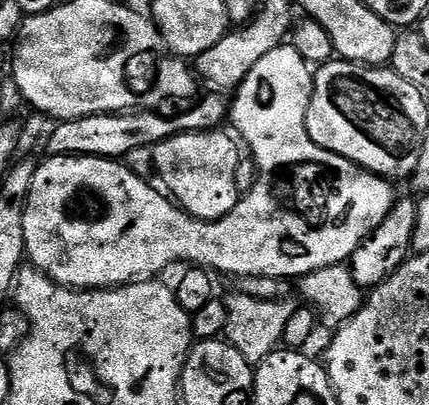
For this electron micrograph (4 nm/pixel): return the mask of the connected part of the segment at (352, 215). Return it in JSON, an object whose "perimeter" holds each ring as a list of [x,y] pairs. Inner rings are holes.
{"perimeter":[[[283,45],[281,47],[277,47],[276,49],[272,49],[272,53],[268,53],[265,57],[260,57],[260,61],[256,61],[256,65],[252,69],[252,73],[248,73],[248,77],[244,77],[244,81],[236,88],[232,95],[232,123],[234,119],[234,127],[236,130],[242,134],[241,142],[245,144],[247,143],[250,146],[249,154],[252,156],[254,161],[254,166],[258,168],[258,181],[252,185],[252,189],[250,191],[245,192],[239,198],[238,203],[232,210],[229,211],[224,217],[220,217],[219,219],[215,219],[213,221],[207,221],[204,219],[196,219],[193,215],[186,214],[185,211],[182,210],[181,207],[178,206],[177,202],[173,198],[167,197],[157,186],[149,187],[151,184],[147,182],[147,180],[140,178],[136,173],[132,173],[129,169],[126,168],[125,162],[115,161],[112,159],[97,159],[96,157],[92,157],[91,155],[56,155],[50,158],[47,158],[44,161],[38,163],[38,172],[34,174],[34,180],[32,181],[32,189],[30,190],[30,196],[28,197],[28,201],[26,202],[26,212],[24,213],[24,241],[26,242],[26,253],[29,259],[29,262],[33,264],[33,266],[37,267],[38,270],[43,271],[44,274],[47,275],[48,278],[53,281],[53,283],[58,283],[62,287],[72,287],[79,291],[105,291],[111,287],[125,287],[127,283],[133,283],[135,281],[150,281],[155,277],[161,276],[158,275],[161,273],[165,267],[170,267],[173,263],[186,263],[182,265],[193,265],[195,267],[200,267],[203,269],[209,269],[211,272],[217,273],[219,276],[222,275],[238,275],[237,278],[239,280],[243,279],[251,279],[252,277],[272,277],[273,279],[289,279],[291,281],[301,280],[303,275],[307,275],[308,273],[312,273],[313,271],[319,271],[320,269],[324,269],[325,267],[336,267],[342,264],[345,264],[347,260],[349,260],[350,256],[354,254],[354,250],[358,248],[359,245],[363,243],[366,238],[374,232],[374,230],[380,225],[380,221],[384,221],[384,217],[388,217],[388,213],[395,205],[396,202],[396,194],[394,195],[394,191],[392,188],[391,180],[384,179],[380,175],[374,175],[370,171],[365,171],[362,167],[357,167],[352,161],[348,161],[344,157],[340,157],[336,153],[332,153],[331,151],[325,151],[323,147],[320,145],[316,145],[316,141],[312,141],[312,137],[308,137],[308,129],[306,128],[306,107],[310,104],[310,98],[312,97],[312,89],[314,88],[314,71],[312,70],[311,64],[306,62],[304,57],[300,57],[300,53],[296,50],[296,48],[292,45]]]}

